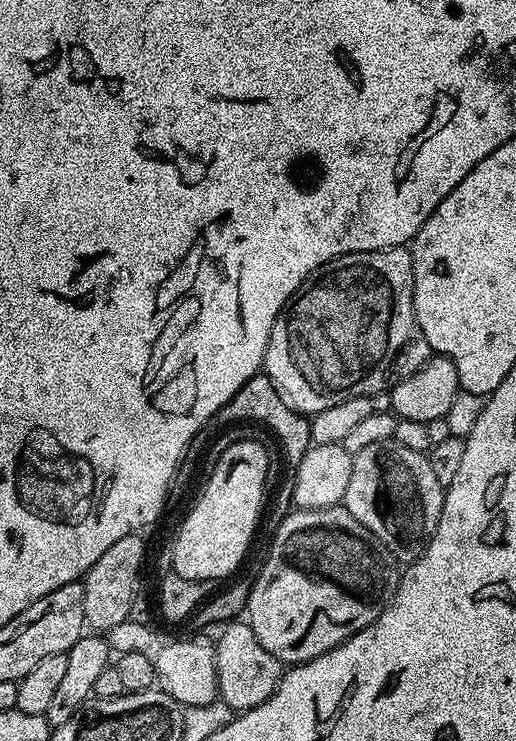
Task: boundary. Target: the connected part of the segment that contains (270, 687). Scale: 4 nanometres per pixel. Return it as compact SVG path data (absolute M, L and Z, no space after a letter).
M247 622L229 623L221 632L224 633L221 634L220 641L215 641L214 644L219 699L224 700L233 713L249 712L266 702L266 698L270 698L270 694L274 694L274 690L280 685L282 662L274 658L274 654L270 654L266 646L262 646L262 642L258 642L254 630Z

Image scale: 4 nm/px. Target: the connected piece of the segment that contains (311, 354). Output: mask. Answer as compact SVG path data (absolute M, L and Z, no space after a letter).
M407 247L384 248L380 252L348 252L345 256L337 256L329 260L298 286L295 294L288 299L279 318L274 322L272 333L268 339L268 349L264 355L263 371L274 382L282 402L301 414L315 414L342 402L351 396L379 397L379 392L387 393L395 384L410 378L433 355L431 346L426 342L422 330L416 325L416 315L412 305L412 254Z

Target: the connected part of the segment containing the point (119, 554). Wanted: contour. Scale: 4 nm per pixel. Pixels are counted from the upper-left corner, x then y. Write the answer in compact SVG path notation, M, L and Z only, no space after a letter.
M133 534L118 538L98 562L83 577L84 586L84 622L89 629L106 634L114 626L124 623L133 615L132 595L136 592L136 583L140 580L140 567L144 564L143 535Z

